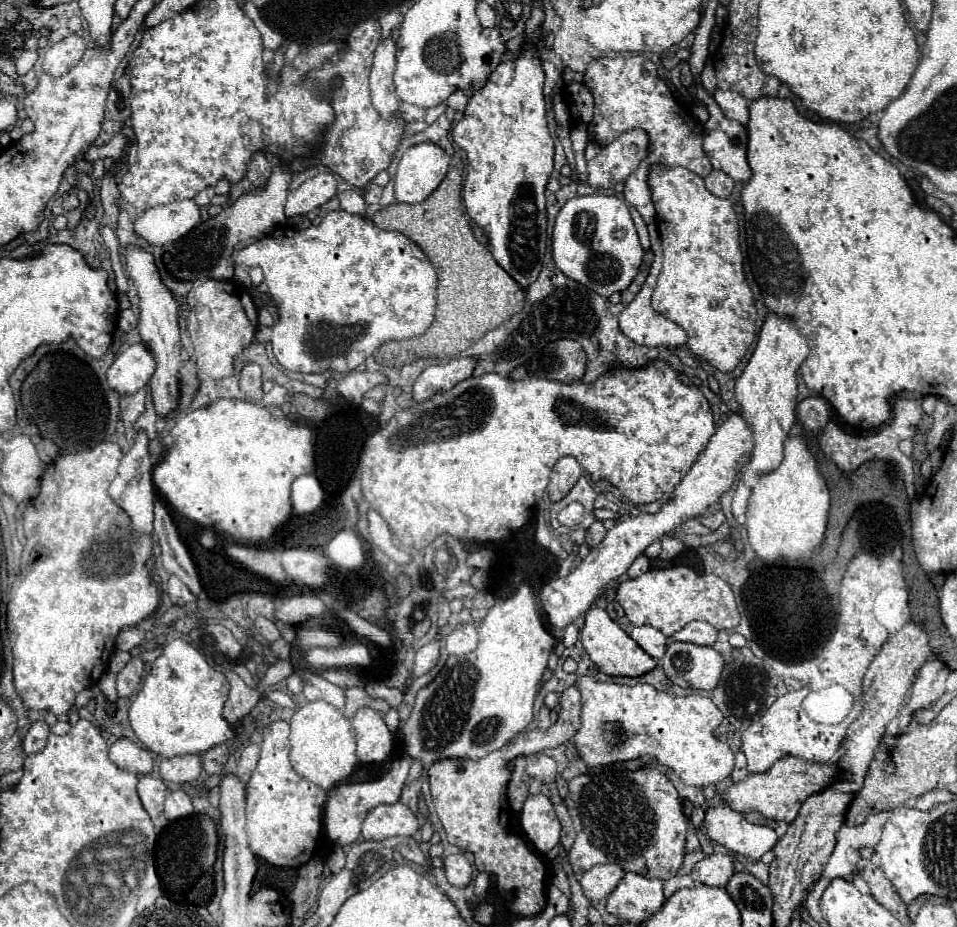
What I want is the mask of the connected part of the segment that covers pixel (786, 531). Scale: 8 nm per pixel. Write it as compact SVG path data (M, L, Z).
M799 438L785 440L785 458L777 470L767 476L759 476L757 484L751 494L749 512L747 512L747 532L749 544L761 560L799 560L809 558L817 546L821 546L827 528L827 514L829 514L829 490L825 478L817 470L817 462L807 450L807 446Z

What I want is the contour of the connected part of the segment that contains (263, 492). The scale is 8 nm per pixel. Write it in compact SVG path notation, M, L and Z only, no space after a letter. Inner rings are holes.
M221 398L221 400L215 400L211 402L209 406L205 408L199 408L199 410L193 410L193 412L187 412L183 418L179 418L175 422L175 426L171 428L166 426L168 423L168 417L160 418L157 416L157 422L155 422L155 436L151 438L148 435L150 440L158 438L163 443L162 439L165 435L170 435L173 438L173 444L169 448L169 452L163 456L163 460L153 468L153 484L159 488L159 492L167 498L167 502L179 512L183 514L185 518L201 524L205 528L213 528L214 531L223 532L229 534L233 540L241 542L241 544L261 544L265 540L269 539L271 534L274 534L275 531L284 523L288 521L292 514L292 504L291 504L291 484L293 480L299 476L299 474L311 474L315 464L313 464L313 434L307 426L297 426L293 422L289 422L287 418L283 420L275 420L271 418L269 410L257 402L251 402L251 400L229 400L229 398ZM159 420L165 420L165 428L163 430L157 430L157 422Z

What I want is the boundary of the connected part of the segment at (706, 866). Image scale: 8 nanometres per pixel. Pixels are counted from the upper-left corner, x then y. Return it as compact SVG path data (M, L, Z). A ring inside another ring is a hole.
M713 854L703 858L701 862L697 862L691 870L691 878L699 884L707 884L707 886L725 886L727 880L733 874L733 862L731 856L725 854Z

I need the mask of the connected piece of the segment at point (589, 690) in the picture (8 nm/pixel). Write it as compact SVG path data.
M579 676L575 686L581 692L583 708L579 716L581 726L573 736L573 744L577 748L577 754L587 766L605 766L605 764L635 760L641 756L651 756L661 766L673 770L683 784L699 786L699 788L717 784L733 772L735 766L733 753L737 754L737 752L733 752L729 742L723 742L717 736L713 736L713 730L717 730L719 726L719 716L717 720L713 716L721 714L721 710L713 704L711 698L701 694L669 696L665 692L655 690L655 686L651 684L623 686L617 682L601 682L595 676Z

